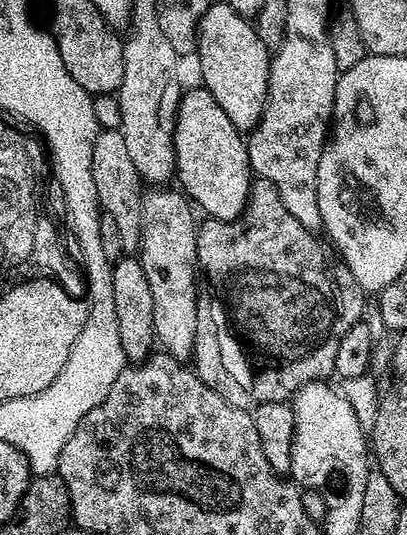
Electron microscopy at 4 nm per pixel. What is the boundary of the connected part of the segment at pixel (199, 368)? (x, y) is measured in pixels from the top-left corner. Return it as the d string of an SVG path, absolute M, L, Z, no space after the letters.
M256 178L252 182L251 192L247 198L247 208L235 219L230 219L226 223L220 219L208 218L206 222L207 227L200 226L197 231L199 237L197 267L202 278L203 275L205 277L205 287L202 286L198 290L197 332L194 334L192 355L193 369L198 378L209 385L218 396L224 397L225 401L243 410L254 409L265 403L286 402L306 384L326 380L327 374L330 376L334 372L337 345L341 345L341 337L345 337L345 333L349 333L349 329L353 329L353 325L360 322L363 317L365 292L353 277L353 273L349 273L349 269L343 264L338 254L316 232L305 229L305 225L301 225L297 217L293 217L293 213L285 209L285 201L281 201L281 193L277 193L275 186L264 179Z

